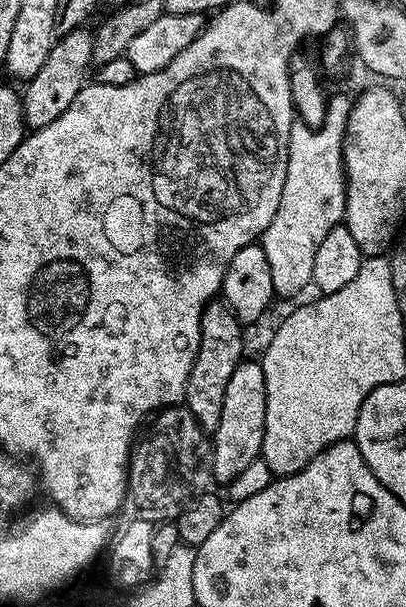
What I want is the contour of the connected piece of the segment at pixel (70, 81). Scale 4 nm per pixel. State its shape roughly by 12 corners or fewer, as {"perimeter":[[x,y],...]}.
{"perimeter":[[69,31],[22,90],[34,131],[77,99],[92,68],[93,36]]}

